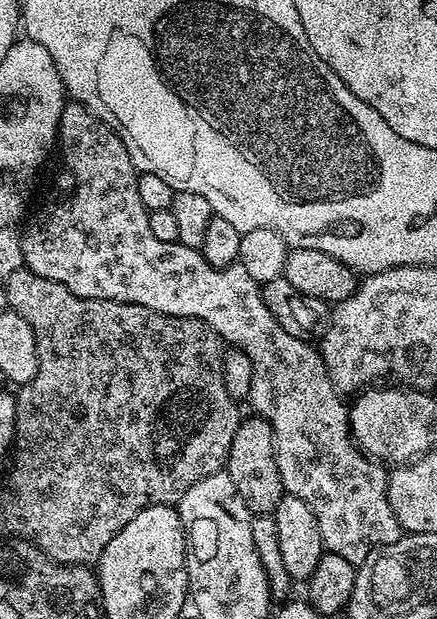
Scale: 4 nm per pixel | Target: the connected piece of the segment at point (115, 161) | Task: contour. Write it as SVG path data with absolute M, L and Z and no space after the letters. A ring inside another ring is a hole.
M75 101L67 102L62 110L56 144L58 172L50 183L46 200L39 205L34 216L31 214L25 220L26 228L20 231L25 270L64 285L76 293L76 297L135 303L165 315L199 319L221 337L223 344L246 351L248 361L252 361L252 389L248 403L254 406L255 416L272 425L283 490L299 497L312 509L320 525L323 548L357 567L374 550L398 540L402 526L387 499L387 468L368 459L353 443L350 412L347 404L342 404L343 396L328 377L321 350L307 340L292 337L292 333L288 333L284 325L268 313L262 288L248 277L244 265L236 262L216 268L202 256L201 250L179 242L159 241L154 236L148 226L150 212L144 201L140 201L139 172L132 165L132 157L121 134L114 129L109 131L94 113L91 108Z

